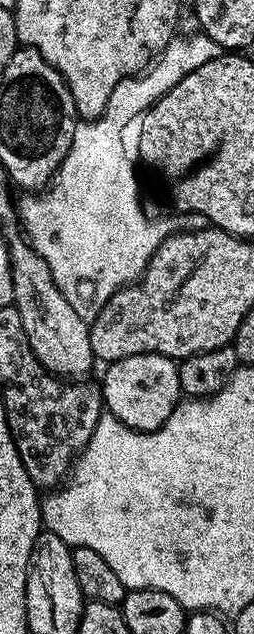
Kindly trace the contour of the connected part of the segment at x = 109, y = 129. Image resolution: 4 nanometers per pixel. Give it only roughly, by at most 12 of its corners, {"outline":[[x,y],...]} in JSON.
{"outline":[[174,36],[78,121],[27,240],[83,319],[157,251],[118,135],[223,53]]}

